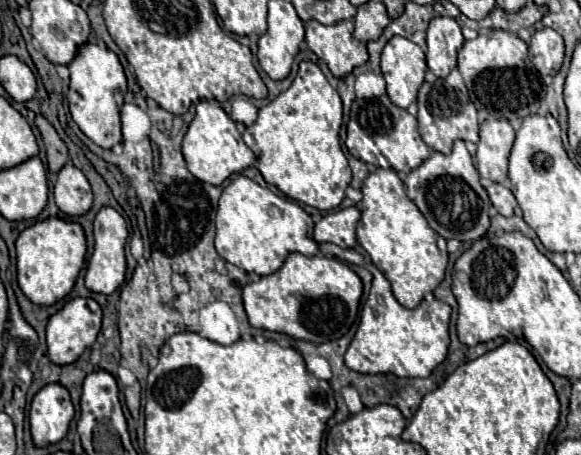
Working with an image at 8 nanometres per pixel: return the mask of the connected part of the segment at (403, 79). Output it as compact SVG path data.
M392 36L382 50L380 68L386 80L388 98L396 106L408 108L416 102L426 72L426 56L418 44L402 36Z

